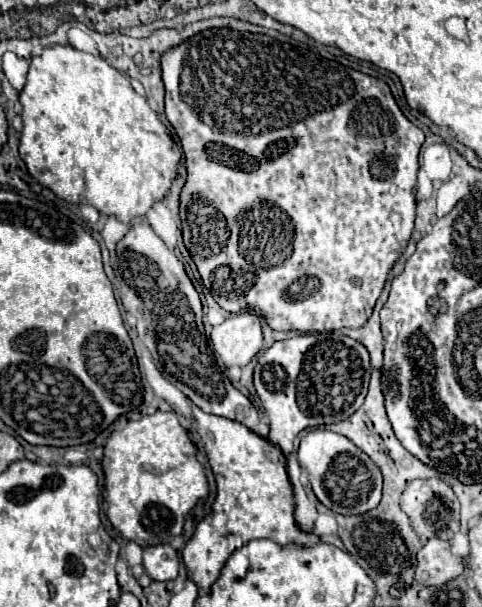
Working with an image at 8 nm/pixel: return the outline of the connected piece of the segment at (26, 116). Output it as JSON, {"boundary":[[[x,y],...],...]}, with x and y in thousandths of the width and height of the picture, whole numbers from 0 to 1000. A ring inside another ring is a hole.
{"boundary":[[[100,76],[87,82],[83,92],[66,92],[62,99],[62,115],[58,115],[58,132],[54,132],[54,142],[46,145],[41,152],[41,171],[46,171],[46,198],[50,198],[50,214],[46,214],[46,227],[41,227],[41,257],[46,264],[54,267],[54,277],[58,283],[95,310],[104,310],[120,326],[133,326],[141,333],[174,333],[174,336],[191,336],[203,349],[212,353],[224,353],[224,356],[241,356],[245,362],[253,366],[274,366],[278,359],[290,359],[290,356],[303,356],[303,349],[311,346],[311,339],[324,333],[324,329],[336,329],[349,313],[353,313],[353,303],[357,297],[365,293],[365,270],[373,267],[378,260],[378,250],[373,250],[373,241],[361,234],[353,214],[328,198],[324,185],[307,175],[303,161],[282,155],[278,145],[270,142],[270,132],[266,125],[249,122],[237,109],[228,109],[216,96],[199,96],[183,86],[166,86],[149,76]]]}

